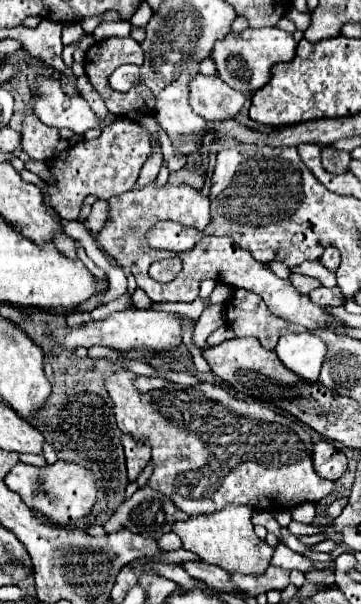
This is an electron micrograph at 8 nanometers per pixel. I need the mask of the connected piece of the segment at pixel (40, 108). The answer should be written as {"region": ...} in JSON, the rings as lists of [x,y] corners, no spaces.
{"region":[[[51,75],[37,77],[35,95],[35,115],[39,115],[45,125],[55,129],[67,127],[73,133],[83,135],[89,129],[103,129],[117,119],[117,115],[111,113],[107,113],[105,119],[99,119],[83,97],[67,97],[61,91],[59,81]]]}

